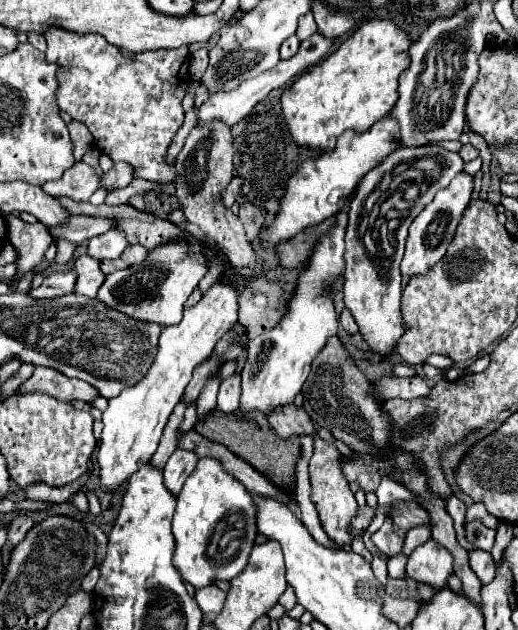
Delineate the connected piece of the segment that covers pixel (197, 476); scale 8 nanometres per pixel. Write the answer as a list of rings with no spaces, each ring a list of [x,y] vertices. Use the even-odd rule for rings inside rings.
[[[201,458],[197,462],[195,472],[185,480],[183,490],[177,496],[177,510],[173,516],[173,534],[175,534],[175,566],[181,570],[183,580],[191,582],[195,588],[213,584],[215,580],[231,580],[235,578],[247,564],[249,552],[255,544],[257,528],[255,528],[255,500],[253,494],[235,480],[235,476],[229,476],[229,472],[223,468],[221,460],[217,458]],[[221,520],[239,520],[239,534],[243,534],[243,544],[235,558],[215,564],[207,556],[209,538],[217,530],[217,524]]]

